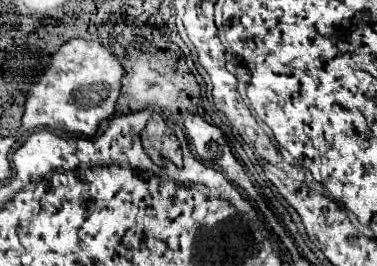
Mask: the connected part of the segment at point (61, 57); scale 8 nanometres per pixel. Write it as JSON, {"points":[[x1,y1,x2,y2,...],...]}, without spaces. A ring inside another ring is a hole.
{"points":[[73,38,61,44,51,58,51,64,37,78,25,98,23,126,19,132,29,132,41,126,67,134,93,136,99,124,115,114,115,102,121,94,121,78,125,76,123,64,101,42,83,38]]}

